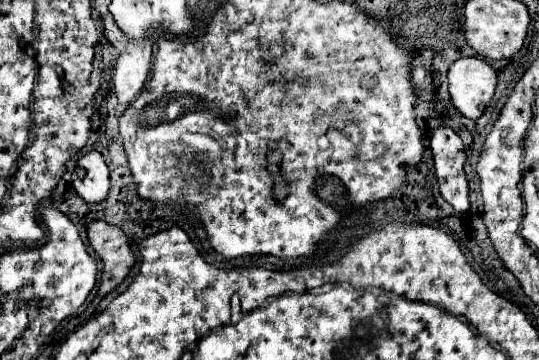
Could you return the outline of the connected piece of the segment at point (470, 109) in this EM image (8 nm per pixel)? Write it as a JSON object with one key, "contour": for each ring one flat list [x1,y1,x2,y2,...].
{"contour":[[459,58,449,66,447,78,453,106,467,118,479,118,493,98,495,70,481,58]]}

